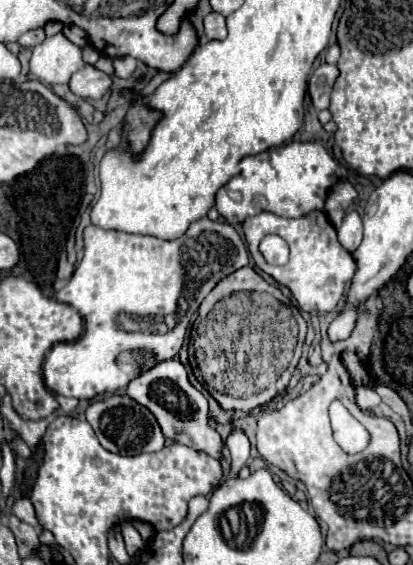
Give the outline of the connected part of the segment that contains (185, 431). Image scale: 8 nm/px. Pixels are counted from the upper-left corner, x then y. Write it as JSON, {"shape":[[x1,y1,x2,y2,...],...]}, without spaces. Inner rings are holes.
{"shape":[[170,359,170,361,158,363,150,371,142,373,140,377,136,377,128,385,126,395,130,399,136,399,136,403,148,407,152,411,152,415,156,415,156,421,162,427,162,433,168,439,172,439,174,443,182,443,182,445,192,447,196,451,210,453,216,459,222,455,224,443,222,443,220,435,216,433,216,429,210,425,208,401,204,399,204,395,200,391,196,391,190,385,186,369,184,369,184,365,178,359]]}

